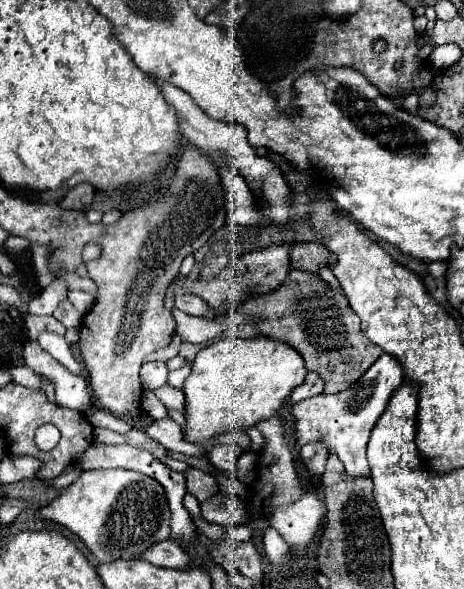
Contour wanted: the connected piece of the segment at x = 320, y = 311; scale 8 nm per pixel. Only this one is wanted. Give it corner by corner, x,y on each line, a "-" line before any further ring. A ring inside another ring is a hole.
290,271
286,281
272,293
250,295
234,313
252,317
262,335
290,343
306,361
308,371
316,371
324,381
324,395
336,395
356,383
372,363
382,355
382,349
368,341
360,329
360,317
348,305
340,289
332,289
322,277
308,271
-
326,339
346,339
344,347
326,349

